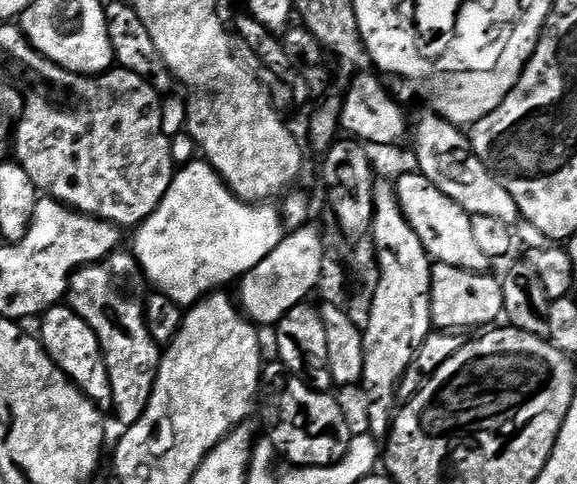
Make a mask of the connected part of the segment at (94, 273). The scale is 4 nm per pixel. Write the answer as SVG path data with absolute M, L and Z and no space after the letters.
M115 253L100 263L93 263L90 267L82 267L75 271L70 278L70 289L68 292L68 305L96 333L96 337L102 346L102 352L106 358L108 377L112 385L112 411L118 414L123 428L131 427L144 413L144 409L150 400L150 394L154 388L154 382L158 376L158 360L160 358L159 344L148 333L146 328L146 308L144 306L144 291L138 288L140 283L140 268L138 260L133 254Z

